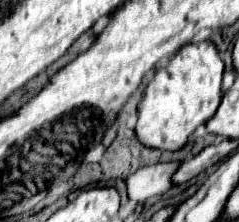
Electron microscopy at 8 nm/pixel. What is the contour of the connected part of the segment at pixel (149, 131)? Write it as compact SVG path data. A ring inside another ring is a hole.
M209 40L185 44L169 60L167 68L155 72L155 78L145 90L145 100L139 108L135 132L145 146L159 150L179 150L197 126L205 124L221 102L223 60L217 46Z

